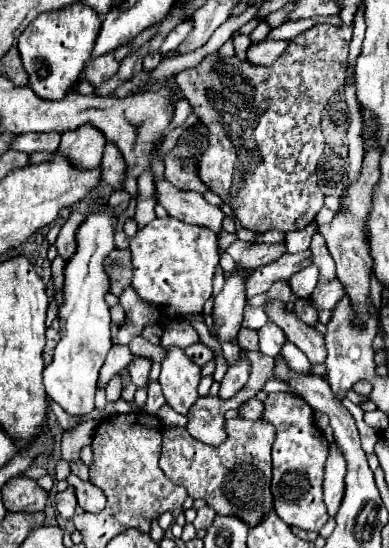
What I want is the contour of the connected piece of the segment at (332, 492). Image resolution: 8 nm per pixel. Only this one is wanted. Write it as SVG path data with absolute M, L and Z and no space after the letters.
M332 440L328 444L328 460L324 472L324 504L332 518L336 516L340 502L344 498L344 476L346 476L346 460L336 440Z

